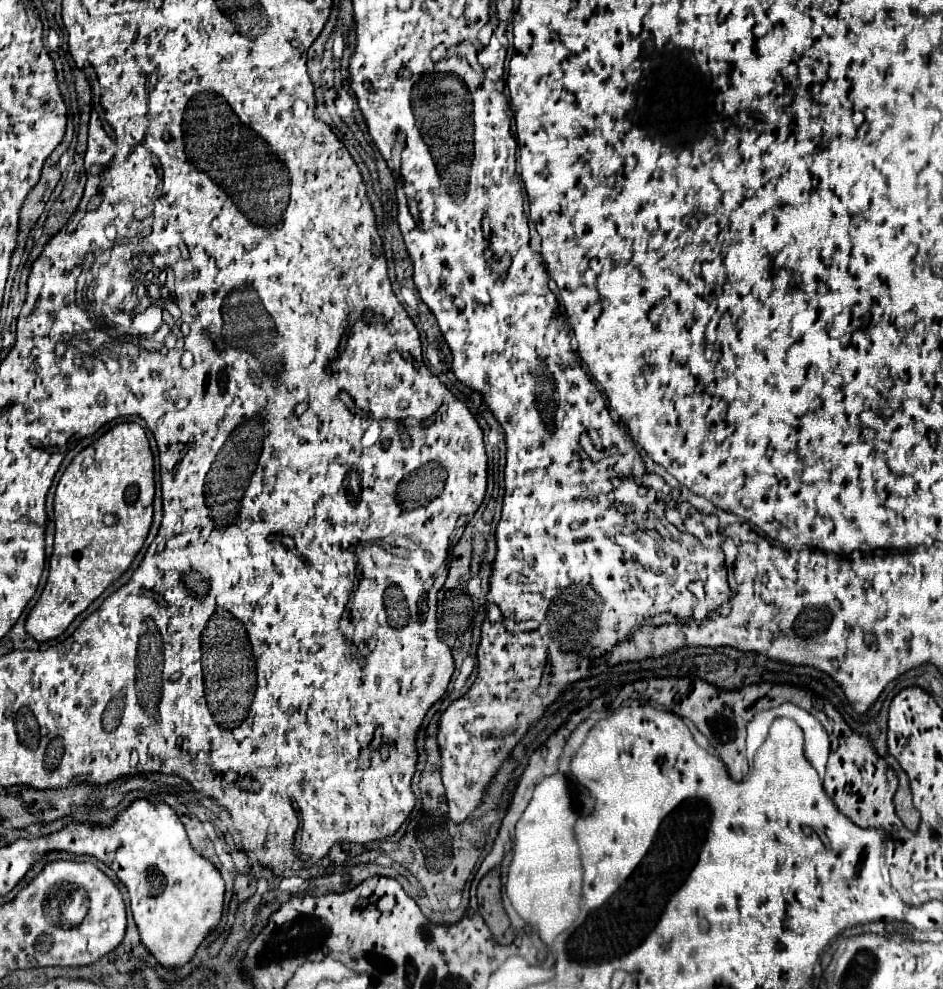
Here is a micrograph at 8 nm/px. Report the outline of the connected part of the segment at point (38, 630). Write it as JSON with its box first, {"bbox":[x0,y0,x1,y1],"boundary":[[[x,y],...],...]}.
{"bbox":[25,423,155,641],"boundary":[[[119,423],[101,439],[81,451],[63,473],[55,493],[55,547],[49,565],[47,585],[39,601],[31,609],[25,629],[37,641],[59,637],[71,621],[83,613],[115,579],[119,579],[133,563],[145,543],[153,521],[155,495],[155,463],[145,429],[137,423]]]}

